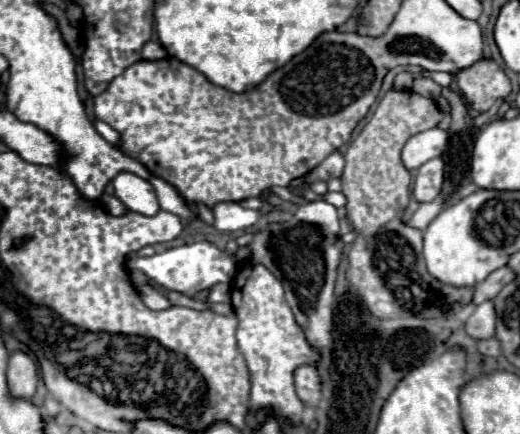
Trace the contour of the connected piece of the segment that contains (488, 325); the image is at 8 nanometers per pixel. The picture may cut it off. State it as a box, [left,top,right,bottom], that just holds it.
[465,301,495,339]

